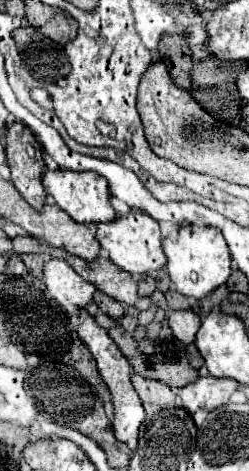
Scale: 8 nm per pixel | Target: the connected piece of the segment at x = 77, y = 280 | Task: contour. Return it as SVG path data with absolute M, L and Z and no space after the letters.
M51 258L43 264L43 280L47 292L71 314L77 314L81 306L87 306L95 292L95 288L61 258Z

